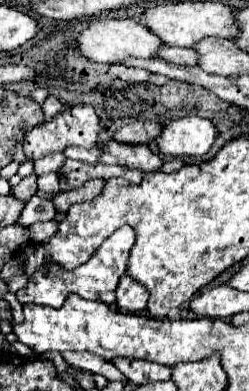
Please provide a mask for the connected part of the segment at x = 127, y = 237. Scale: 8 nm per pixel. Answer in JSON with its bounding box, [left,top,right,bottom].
[17,226,135,306]

